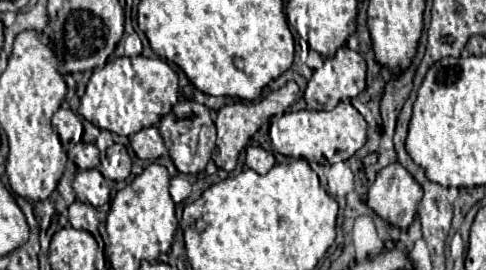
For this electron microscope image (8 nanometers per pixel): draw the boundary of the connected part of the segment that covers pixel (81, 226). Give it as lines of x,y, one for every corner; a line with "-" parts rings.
74,201
74,203
70,205
68,221
70,221
70,225
72,225
74,229
91,233
96,239
98,246
103,249
104,241
99,234
98,226
100,221
96,216
96,212
97,210
94,207
90,207
90,205
82,203
82,201

